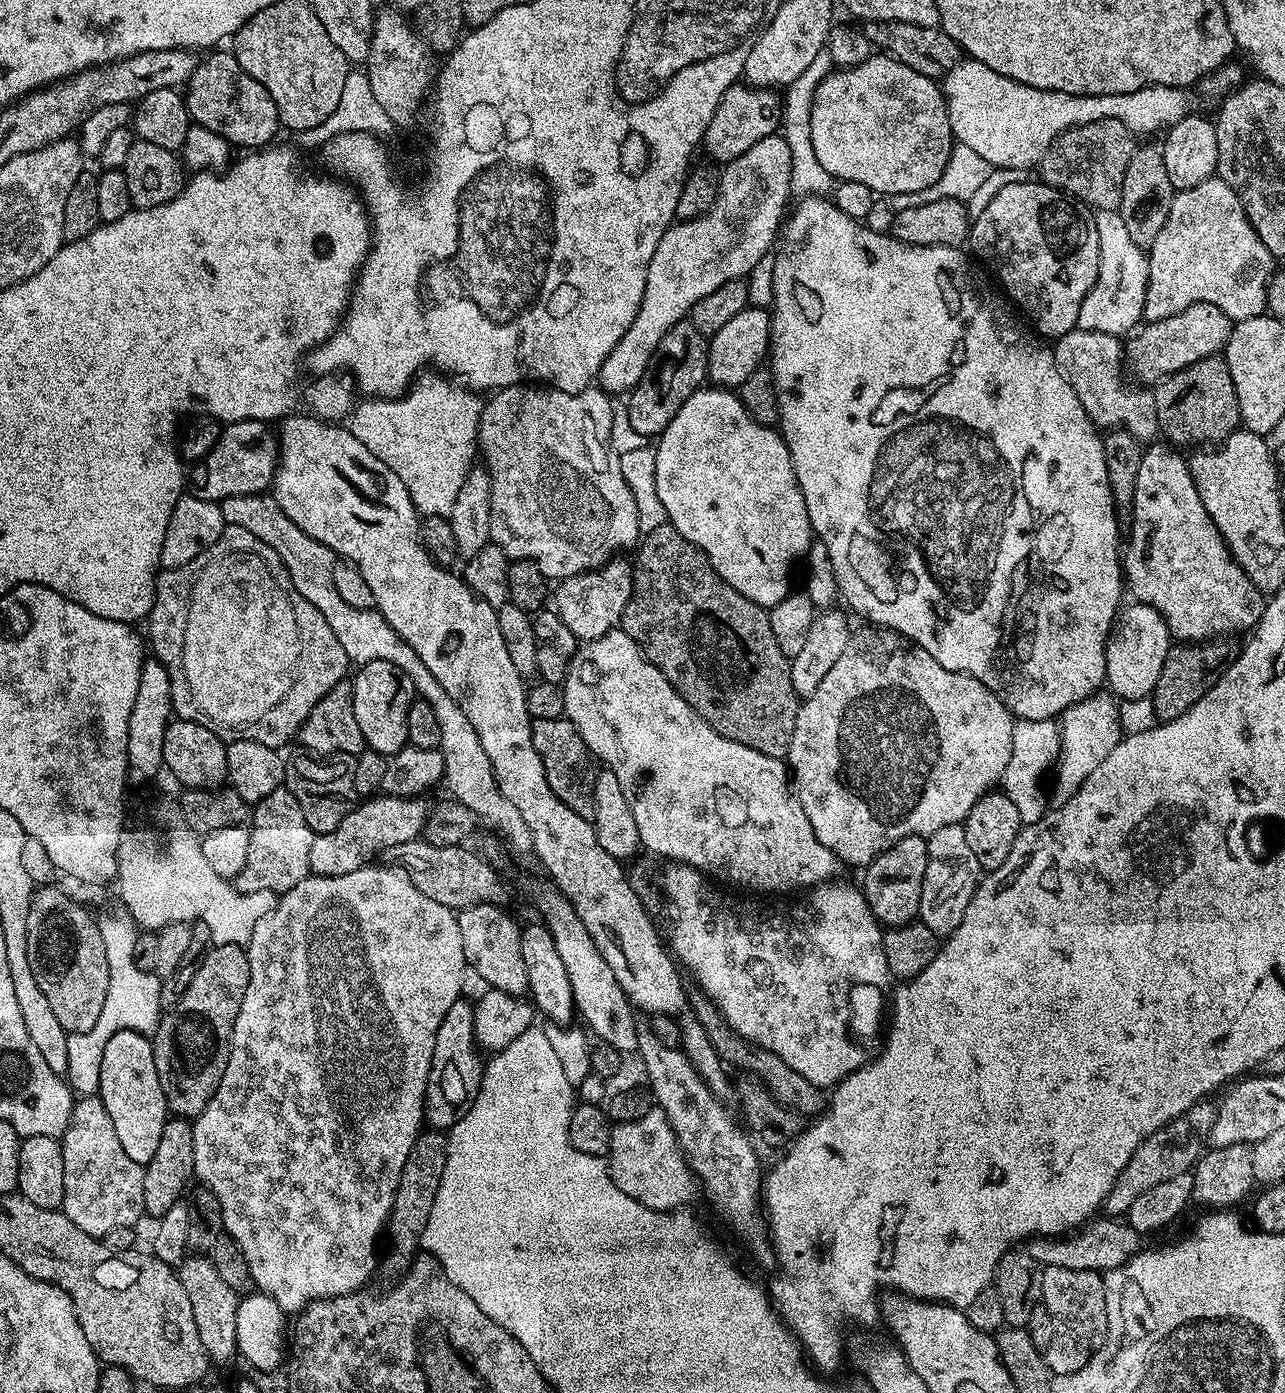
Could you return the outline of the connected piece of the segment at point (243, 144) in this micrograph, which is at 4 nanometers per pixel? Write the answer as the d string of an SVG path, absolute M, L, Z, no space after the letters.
M220 51L205 55L208 57L201 59L192 71L186 85L188 115L199 127L214 130L214 134L226 138L229 145L244 148L240 150L259 150L271 145L276 131L282 128L274 98L270 98L262 82L250 78L250 74L238 66L231 51Z

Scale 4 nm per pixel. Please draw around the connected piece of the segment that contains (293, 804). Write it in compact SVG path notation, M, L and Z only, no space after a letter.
M286 786L274 790L274 794L266 794L266 798L251 809L248 837L250 850L246 854L246 866L242 866L234 881L238 891L270 890L283 894L310 875L310 846L314 846L317 833L310 830L306 814L302 814L302 806L298 806L298 798L294 798Z

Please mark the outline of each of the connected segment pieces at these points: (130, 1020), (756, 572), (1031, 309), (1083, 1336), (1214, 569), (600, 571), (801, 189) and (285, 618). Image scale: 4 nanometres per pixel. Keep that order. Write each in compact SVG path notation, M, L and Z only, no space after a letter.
M116 906L116 909L100 914L97 924L106 947L110 983L97 1025L86 1034L69 1033L68 1036L69 1061L66 1078L72 1090L79 1095L95 1095L99 1091L102 1056L105 1054L106 1043L114 1034L122 1029L132 1029L150 1036L155 1032L162 1015L159 1004L161 979L155 973L140 970L134 963L134 947L140 930L132 916L123 908Z
M701 386L696 389L693 396L686 398L686 402L682 402L682 410L678 410L678 414L674 414L674 418L668 423L666 430L660 433L658 443L660 445L656 444L654 448L657 458L657 470L654 477L657 482L657 495L665 507L667 523L674 525L678 530L678 534L682 534L682 538L694 542L694 546L701 548L706 554L706 558L711 562L713 570L727 584L734 586L734 590L738 590L738 594L750 598L750 602L761 604L762 607L767 609L773 608L778 602L782 602L782 598L786 598L793 587L792 567L799 560L801 563L807 557L808 547L814 539L812 523L808 517L804 495L800 489L798 478L792 469L790 454L784 437L780 435L775 427L758 423L746 410L746 406L740 401L740 397L735 391L715 386Z
M1022 178L1010 186L1002 186L1002 190L994 194L986 210L982 210L982 214L971 221L970 245L973 248L971 251L976 251L992 267L991 275L998 284L1000 279L999 287L1006 293L1007 299L1032 319L1031 327L1041 337L1059 338L1078 327L1078 310L1082 310L1082 298L1090 294L1098 278L1098 226L1093 209L1077 202L1059 188L1033 180Z
M1047 1266L1041 1271L1042 1294L1040 1299L1050 1314L1054 1338L1045 1350L1044 1362L1049 1372L1057 1377L1068 1376L1082 1370L1086 1362L1102 1346L1106 1338L1106 1290L1101 1273L1090 1270L1066 1270L1066 1266Z
M1152 442L1144 448L1138 482L1134 484L1130 509L1132 537L1129 540L1127 537L1126 551L1122 556L1122 575L1127 591L1130 596L1132 592L1133 601L1154 606L1177 641L1199 642L1232 634L1228 632L1247 633L1260 623L1266 603L1265 593L1256 589L1243 568L1232 559L1218 526L1214 526L1210 514L1206 514L1206 506L1202 506L1198 498L1187 459L1183 455L1180 457L1170 445L1160 443Z
M613 558L602 567L597 568L595 572L583 572L582 574L574 574L573 576L563 577L559 581L560 584L554 588L554 611L560 615L562 622L566 622L566 627L570 629L570 634L576 636L577 641L593 640L594 638L602 638L602 634L613 631L619 625L622 614L626 610L626 602L630 602L630 594L632 593L632 570L633 565L628 564L624 558Z
M826 50L820 52L818 58L814 58L814 62L806 66L804 73L798 74L798 78L794 78L794 82L787 85L782 96L782 135L786 146L790 146L790 162L792 163L790 186L792 196L796 198L828 194L834 187L832 176L826 174L826 170L822 170L818 157L814 154L814 146L810 142L810 110L814 102L814 94L833 68L832 55Z
M242 526L225 527L218 542L198 554L194 562L157 575L156 597L147 624L147 643L170 674L173 713L179 719L206 726L225 742L253 740L283 749L283 744L299 733L310 710L350 672L348 655L334 638L330 622L294 590L294 582L290 582L276 551Z

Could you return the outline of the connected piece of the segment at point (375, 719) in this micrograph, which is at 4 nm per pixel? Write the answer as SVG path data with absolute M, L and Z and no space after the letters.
M375 660L361 664L351 677L354 690L354 718L358 718L358 730L362 730L365 745L371 751L389 757L398 754L408 744L406 714L416 696L416 687L410 678L394 662Z

